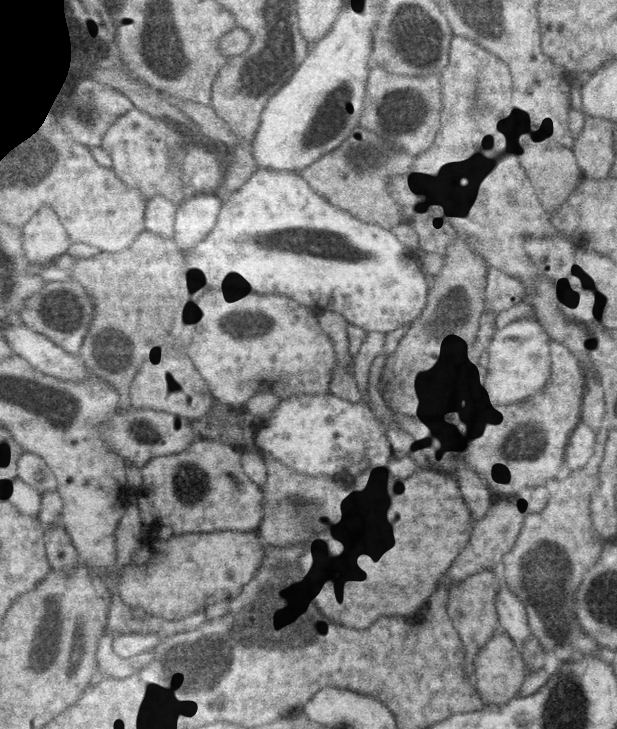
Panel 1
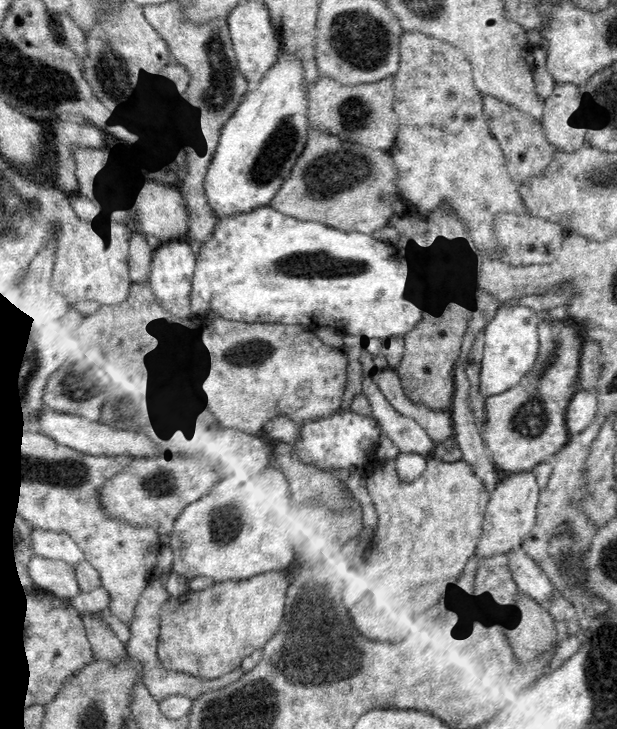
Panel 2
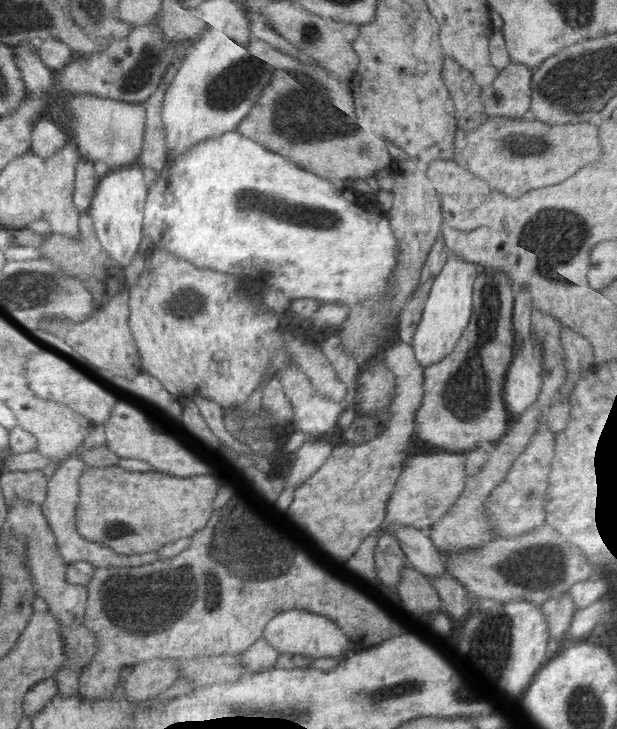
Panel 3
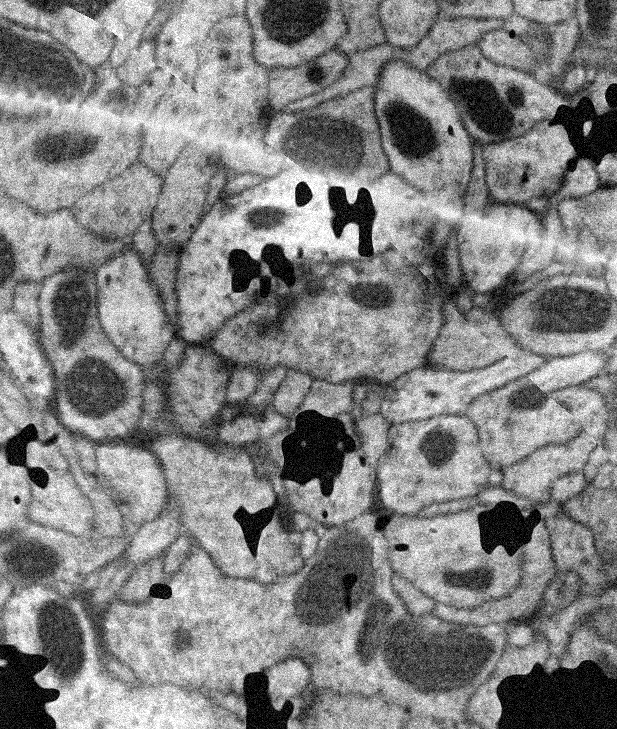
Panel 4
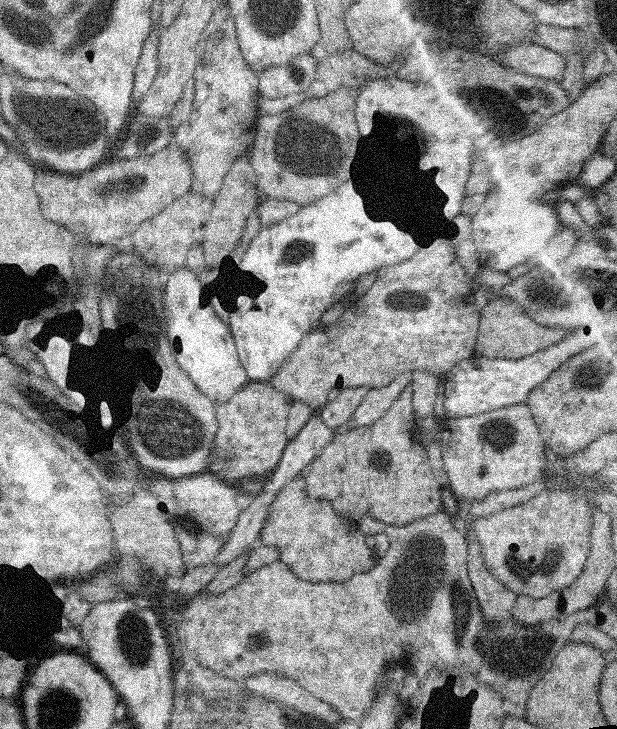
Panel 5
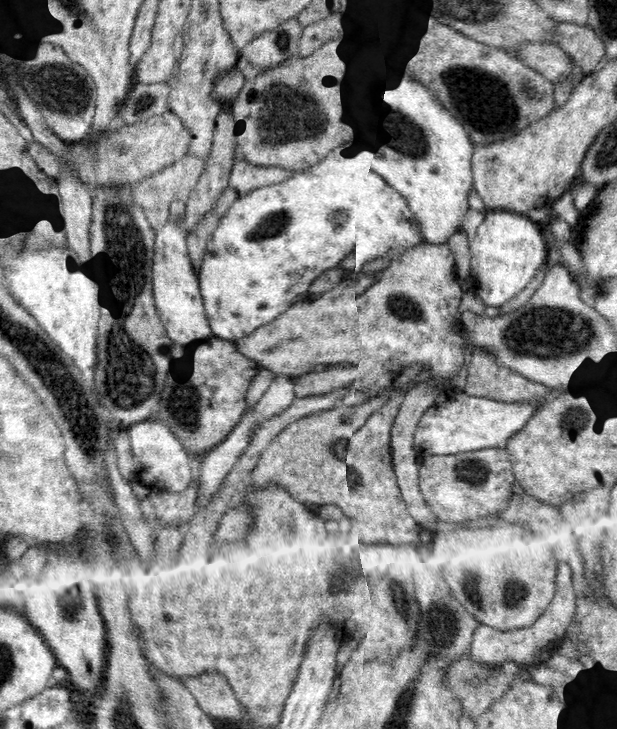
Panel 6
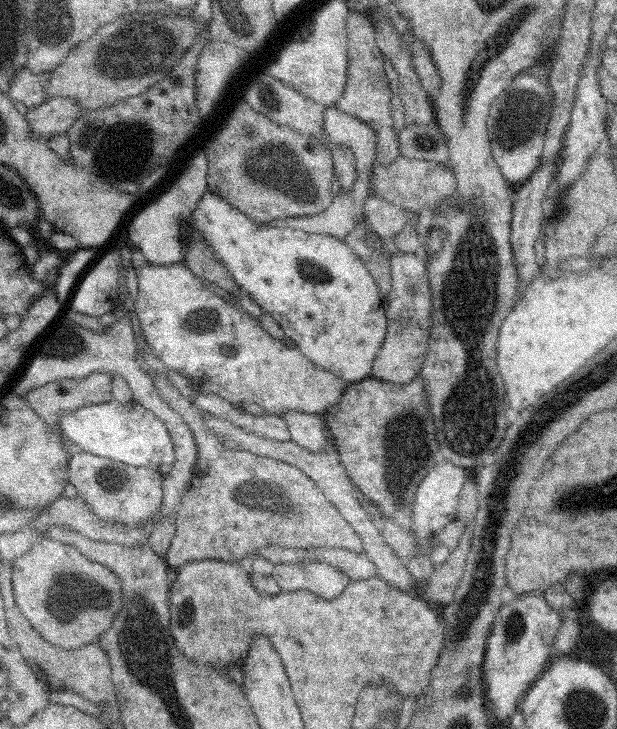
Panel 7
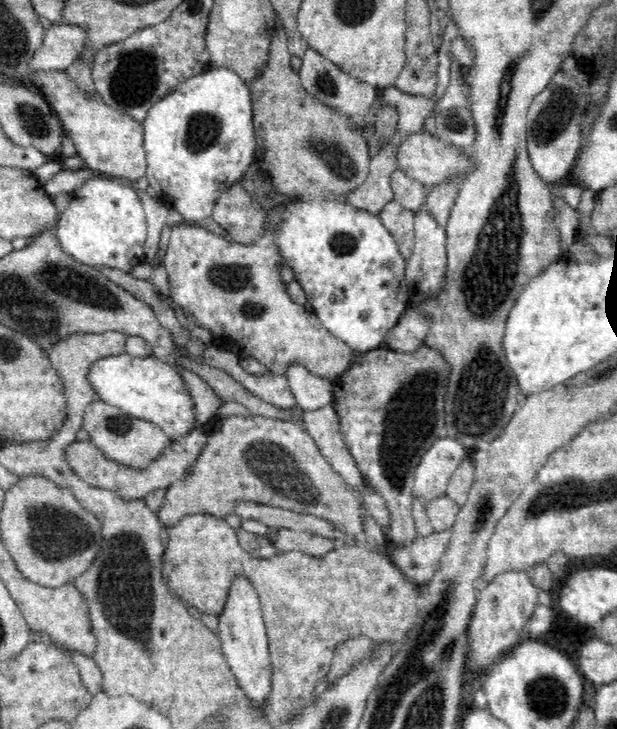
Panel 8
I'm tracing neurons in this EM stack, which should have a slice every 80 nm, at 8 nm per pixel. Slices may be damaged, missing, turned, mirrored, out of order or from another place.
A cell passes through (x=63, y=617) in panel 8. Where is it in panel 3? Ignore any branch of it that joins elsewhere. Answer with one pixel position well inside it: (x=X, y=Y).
(x=62, y=495)

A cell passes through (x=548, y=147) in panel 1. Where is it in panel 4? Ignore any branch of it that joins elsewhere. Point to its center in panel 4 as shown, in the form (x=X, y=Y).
(x=148, y=92)

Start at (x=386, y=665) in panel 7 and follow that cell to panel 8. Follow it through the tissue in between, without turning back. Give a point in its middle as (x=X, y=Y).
(x=310, y=605)

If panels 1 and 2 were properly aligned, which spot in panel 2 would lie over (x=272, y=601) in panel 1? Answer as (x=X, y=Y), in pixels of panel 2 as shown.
(x=308, y=641)

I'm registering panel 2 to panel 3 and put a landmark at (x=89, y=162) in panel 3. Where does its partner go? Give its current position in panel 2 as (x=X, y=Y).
(x=134, y=239)

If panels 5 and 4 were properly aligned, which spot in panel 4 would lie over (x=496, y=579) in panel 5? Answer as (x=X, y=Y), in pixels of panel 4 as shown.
(x=422, y=586)

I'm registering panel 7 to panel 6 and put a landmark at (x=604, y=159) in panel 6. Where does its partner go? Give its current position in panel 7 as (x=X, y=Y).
(x=8, y=194)

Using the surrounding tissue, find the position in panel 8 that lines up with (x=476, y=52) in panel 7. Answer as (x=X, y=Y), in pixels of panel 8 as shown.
(x=527, y=44)

